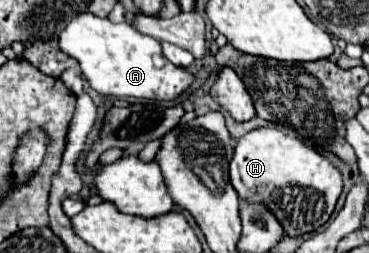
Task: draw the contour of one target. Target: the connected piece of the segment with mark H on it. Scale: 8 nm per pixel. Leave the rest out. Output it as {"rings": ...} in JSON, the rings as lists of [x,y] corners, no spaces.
{"rings":[[[258,128],[236,142],[230,180],[240,198],[260,200],[276,214],[288,236],[302,236],[328,222],[342,194],[342,174],[306,142],[278,128]]]}

